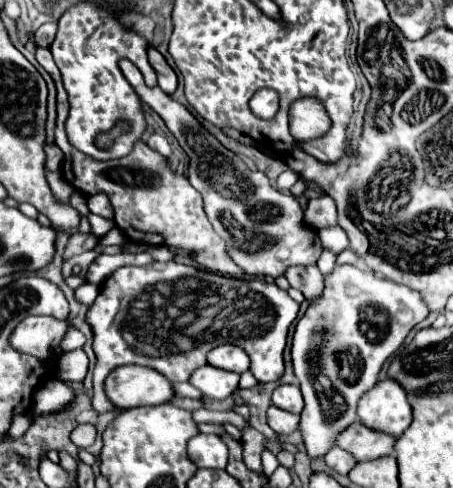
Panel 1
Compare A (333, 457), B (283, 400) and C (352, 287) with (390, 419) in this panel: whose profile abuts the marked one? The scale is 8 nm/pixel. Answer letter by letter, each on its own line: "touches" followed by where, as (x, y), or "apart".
A: apart
B: apart
C: touches (360, 399)

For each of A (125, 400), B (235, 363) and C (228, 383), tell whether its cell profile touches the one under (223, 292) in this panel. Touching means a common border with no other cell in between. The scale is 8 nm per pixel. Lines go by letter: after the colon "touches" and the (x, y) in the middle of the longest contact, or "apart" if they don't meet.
A: touches (131, 364)
B: touches (233, 345)
C: touches (195, 370)

